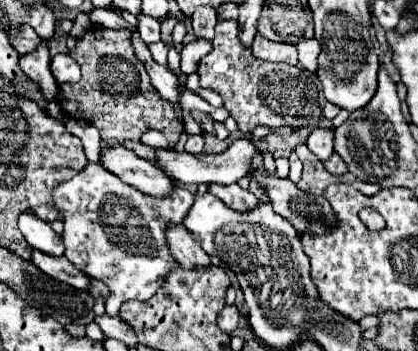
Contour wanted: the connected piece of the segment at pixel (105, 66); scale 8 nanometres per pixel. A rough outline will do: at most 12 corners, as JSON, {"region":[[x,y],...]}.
{"region":[[91,28],[69,52],[81,80],[59,104],[157,164],[141,136],[179,138],[175,106],[159,98],[129,30]]}

